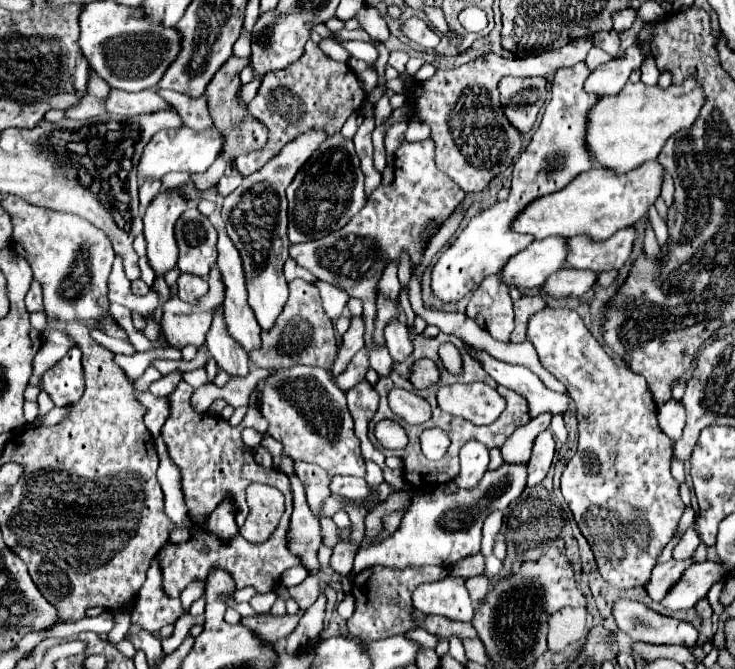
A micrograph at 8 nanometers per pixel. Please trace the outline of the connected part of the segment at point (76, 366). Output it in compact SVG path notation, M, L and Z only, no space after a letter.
M76 346L42 377L42 389L54 399L58 407L74 405L85 389L82 352Z

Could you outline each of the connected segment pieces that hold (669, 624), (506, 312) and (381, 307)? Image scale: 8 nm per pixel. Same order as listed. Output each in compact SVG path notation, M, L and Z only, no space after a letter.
M618 599L614 603L614 619L618 629L634 641L684 647L694 647L698 641L698 631L690 623L662 617L638 601Z
M500 273L486 277L486 281L482 281L482 285L474 291L466 315L494 339L510 343L510 333L514 331L514 309L508 299L510 287L500 283Z
M378 297L378 317L376 317L376 333L374 333L374 341L376 345L384 345L382 341L382 325L386 325L386 321L396 319L396 307L394 301L388 301L384 297Z

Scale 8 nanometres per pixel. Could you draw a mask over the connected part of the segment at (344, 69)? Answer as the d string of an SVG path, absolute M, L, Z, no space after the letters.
M308 41L304 55L296 63L288 65L286 69L270 71L262 77L258 95L248 105L248 115L268 127L268 141L258 151L238 155L234 159L234 165L244 177L248 177L266 161L270 161L270 157L274 157L278 149L286 145L286 141L298 137L298 133L304 133L306 129L326 129L328 135L338 133L350 113L362 107L364 99L366 93L362 91L356 73L348 65L326 56L317 43Z

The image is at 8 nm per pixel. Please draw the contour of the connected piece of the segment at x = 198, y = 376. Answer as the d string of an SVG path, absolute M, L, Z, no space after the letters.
M204 367L184 373L182 379L186 379L186 383L190 383L192 387L200 387L200 385L204 385L204 383L208 381L208 379L206 379L206 371L204 371Z

